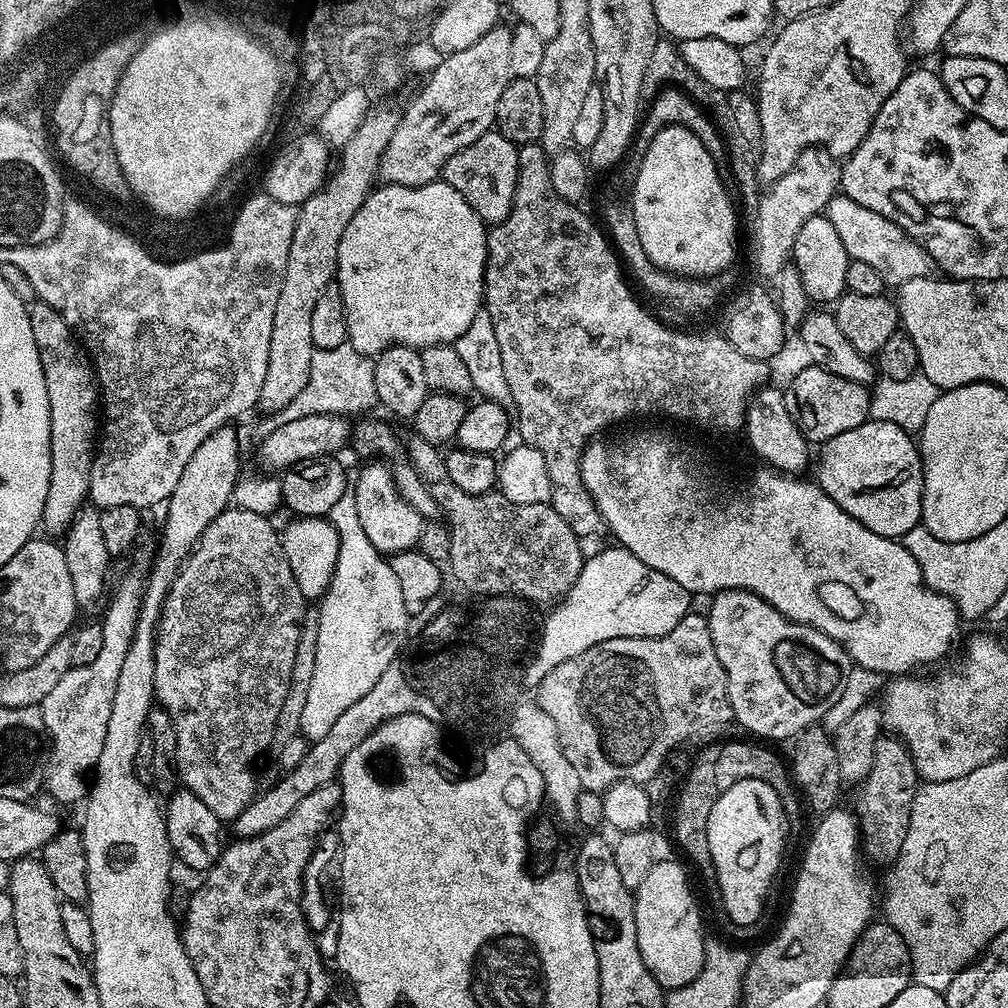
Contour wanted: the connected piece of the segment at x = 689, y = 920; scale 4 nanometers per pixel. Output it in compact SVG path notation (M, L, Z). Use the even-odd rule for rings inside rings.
M657 859L656 865L642 878L642 886L638 886L634 891L634 918L636 919L636 929L638 930L638 950L642 954L642 962L646 962L646 970L660 983L661 988L671 990L681 988L698 974L704 965L704 924L700 921L700 908L696 905L696 896L688 889L688 872L676 860Z

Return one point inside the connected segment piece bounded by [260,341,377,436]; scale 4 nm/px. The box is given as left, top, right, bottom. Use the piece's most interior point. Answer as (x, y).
(341, 382)

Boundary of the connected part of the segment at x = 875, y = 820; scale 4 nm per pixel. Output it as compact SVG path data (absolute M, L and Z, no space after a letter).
M881 735L874 750L874 766L870 774L859 785L860 801L855 811L858 815L858 827L862 837L862 852L876 864L891 865L906 842L906 830L910 830L910 810L914 806L916 790L921 783L916 773L912 751L903 740L891 735Z

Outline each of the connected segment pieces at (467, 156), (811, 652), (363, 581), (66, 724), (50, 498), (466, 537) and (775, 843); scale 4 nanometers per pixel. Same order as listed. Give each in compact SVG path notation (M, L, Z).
M490 130L478 138L478 142L470 142L458 154L452 155L446 162L442 173L444 183L454 186L466 202L483 218L485 225L500 224L510 214L514 202L514 190L518 186L518 154L519 147L510 142L498 130Z
M731 588L715 593L711 600L712 605L706 609L710 638L714 638L714 654L718 654L722 670L726 670L732 720L740 723L746 731L753 732L748 734L764 742L788 739L791 741L804 729L820 722L826 710L830 709L838 698L842 698L848 672L853 668L847 650L822 630L786 618L777 608L752 592Z
M351 490L344 492L338 498L334 510L326 517L338 530L340 545L338 546L338 562L334 566L332 581L328 591L322 597L319 605L320 621L318 622L317 653L315 655L314 676L310 681L310 692L307 695L306 706L303 707L299 735L311 742L322 738L334 721L342 715L349 706L354 706L362 694L366 694L390 669L390 658L400 644L401 633L407 624L407 610L402 602L402 590L398 587L398 577L394 574L391 563L385 553L379 552L366 538L366 530L362 530L362 521L358 518L358 506L354 502Z
M140 560L136 568L132 568L120 580L104 617L99 621L102 626L102 646L94 657L94 662L89 664L77 664L66 674L62 674L62 682L46 694L46 698L40 703L39 710L44 719L44 725L48 731L50 747L48 749L48 767L44 769L44 788L56 800L80 800L83 801L90 792L90 777L95 773L102 754L102 742L108 740L108 734L112 727L110 718L110 702L114 702L118 690L118 676L122 671L126 650L130 650L130 642L134 638L134 626L140 622L140 603L142 594L146 590L145 576L150 567L149 561Z
M33 303L28 308L28 326L34 330L34 346L38 346L42 374L46 378L46 398L50 398L50 490L46 490L42 528L48 534L63 534L88 500L92 458L98 447L98 405L102 397L91 359L58 310L49 304Z
M412 434L409 437L409 440L406 440L406 459L414 466L422 482L426 482L434 502L440 507L440 516L450 530L450 554L447 563L452 564L450 572L458 580L460 587L468 584L472 585L472 588L483 589L496 596L501 593L519 592L520 597L547 599L563 592L574 578L578 578L586 559L580 549L580 537L574 534L574 530L570 530L570 526L566 526L566 518L562 518L562 514L558 514L558 510L554 510L551 503L510 502L510 498L506 498L499 490L477 496L466 494L466 490L454 486L450 474L446 474L441 449L426 442L426 438L421 436Z
M746 778L723 789L710 811L706 835L710 844L711 871L716 874L725 914L740 928L758 923L764 912L768 891L776 880L776 871L784 856L784 843L790 837L788 818L774 786L758 778Z

